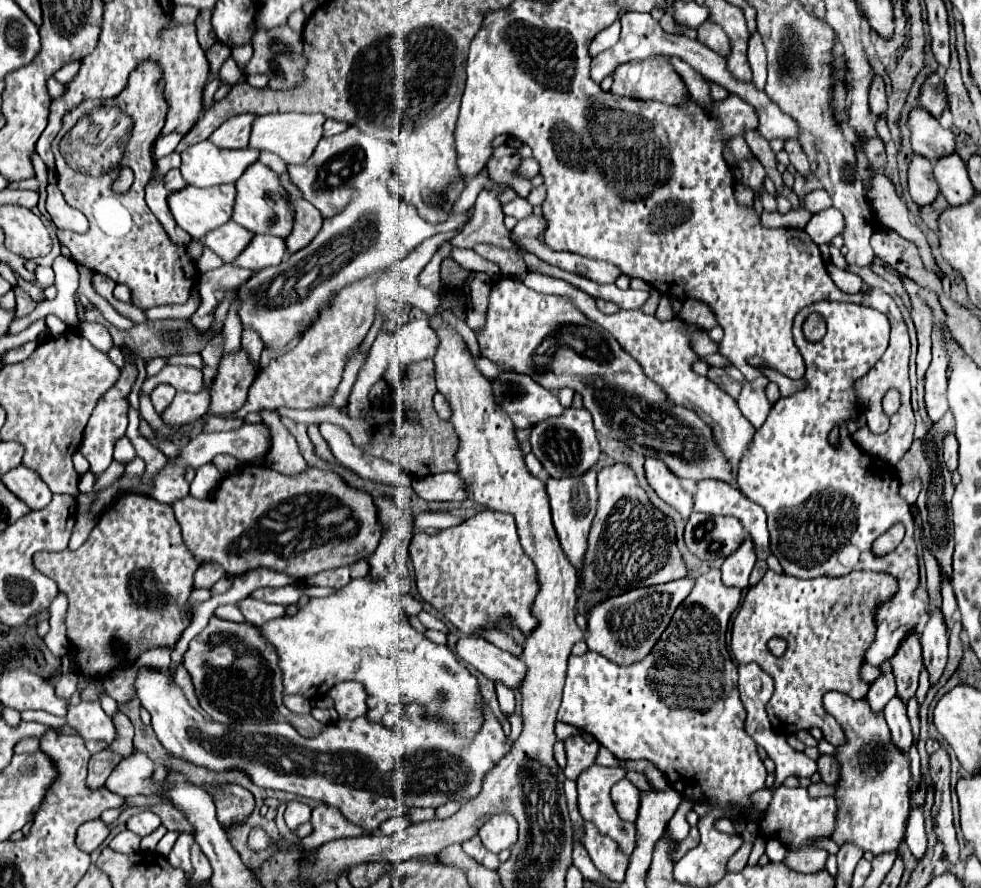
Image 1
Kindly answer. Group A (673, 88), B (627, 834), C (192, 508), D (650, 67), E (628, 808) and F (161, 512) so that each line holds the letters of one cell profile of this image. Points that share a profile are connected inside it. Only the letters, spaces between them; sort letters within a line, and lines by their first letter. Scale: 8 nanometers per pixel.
A D
B
C
E
F

